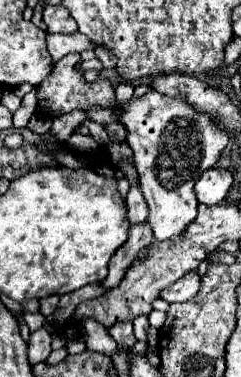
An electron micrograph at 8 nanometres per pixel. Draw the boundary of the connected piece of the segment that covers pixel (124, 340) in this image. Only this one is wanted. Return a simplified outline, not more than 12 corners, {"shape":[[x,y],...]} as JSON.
{"shape":[[114,324],[110,336],[116,344],[132,348],[136,344],[132,324]]}

